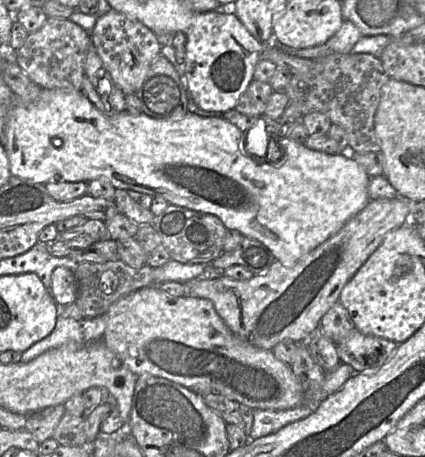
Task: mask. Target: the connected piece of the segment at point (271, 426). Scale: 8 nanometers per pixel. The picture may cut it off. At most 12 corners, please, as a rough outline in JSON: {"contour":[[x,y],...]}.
{"contour":[[316,408],[253,409],[250,441],[306,418]]}

